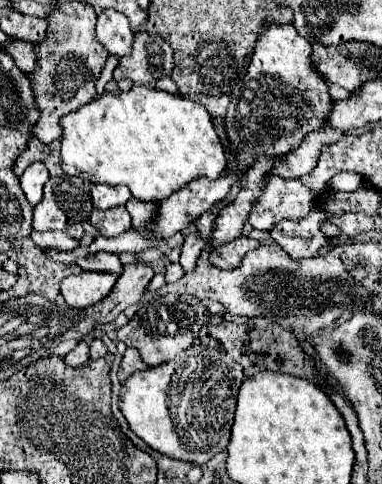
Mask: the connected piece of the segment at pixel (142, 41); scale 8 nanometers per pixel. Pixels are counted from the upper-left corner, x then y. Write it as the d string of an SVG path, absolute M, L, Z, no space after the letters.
M145 31L135 33L133 49L119 59L119 67L113 77L131 79L133 83L153 87L159 77L165 77L173 69L173 49L163 37L153 37Z

